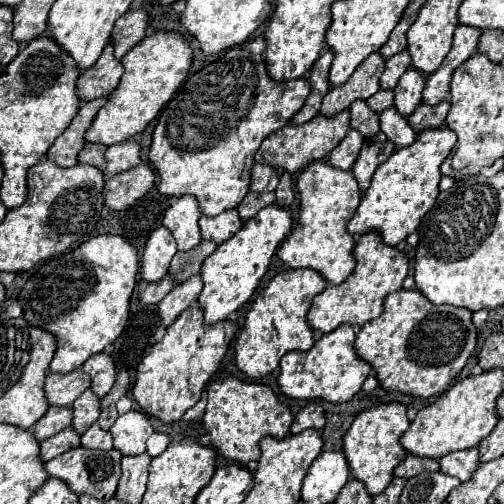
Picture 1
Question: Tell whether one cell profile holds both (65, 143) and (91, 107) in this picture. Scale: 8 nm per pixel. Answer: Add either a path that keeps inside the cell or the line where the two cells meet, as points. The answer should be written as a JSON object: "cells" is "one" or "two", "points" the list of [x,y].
{"cells":"one","points":[[81,129]]}

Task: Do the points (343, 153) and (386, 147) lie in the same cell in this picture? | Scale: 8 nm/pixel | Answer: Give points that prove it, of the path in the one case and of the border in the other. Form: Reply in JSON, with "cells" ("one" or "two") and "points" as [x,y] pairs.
{"cells":"two","points":[[352,169],[354,162],[356,162],[356,158],[358,158],[358,156],[360,155],[360,150],[364,145],[365,137]]}

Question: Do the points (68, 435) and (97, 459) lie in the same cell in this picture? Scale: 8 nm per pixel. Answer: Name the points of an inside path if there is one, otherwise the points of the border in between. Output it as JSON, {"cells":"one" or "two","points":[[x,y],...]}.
{"cells":"two","points":[[45,463],[48,460],[52,460],[52,458],[56,458],[56,456],[60,456],[60,454],[64,454],[68,450],[79,448],[81,445]]}

